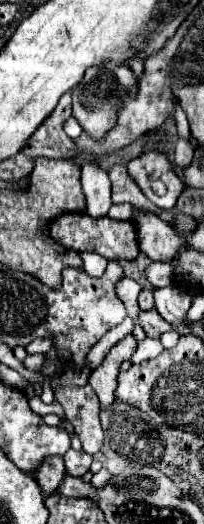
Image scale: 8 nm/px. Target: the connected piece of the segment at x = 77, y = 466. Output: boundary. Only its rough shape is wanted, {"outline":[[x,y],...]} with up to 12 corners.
{"outline":[[78,450],[64,454],[66,472],[82,478],[92,456]]}

